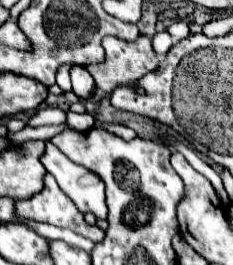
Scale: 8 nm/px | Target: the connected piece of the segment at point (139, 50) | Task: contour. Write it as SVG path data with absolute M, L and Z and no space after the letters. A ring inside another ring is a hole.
M139 35L135 41L107 37L103 39L105 61L97 65L89 65L89 73L93 75L99 89L111 93L119 83L133 83L149 71L155 71L159 65L159 57L151 45L149 37Z

